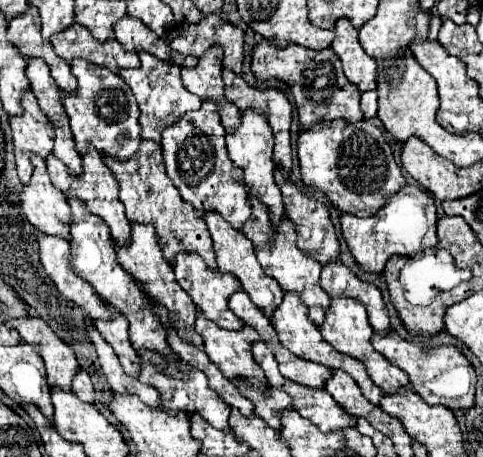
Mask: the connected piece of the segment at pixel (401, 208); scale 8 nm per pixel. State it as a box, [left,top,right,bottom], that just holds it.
[341,183,437,273]

